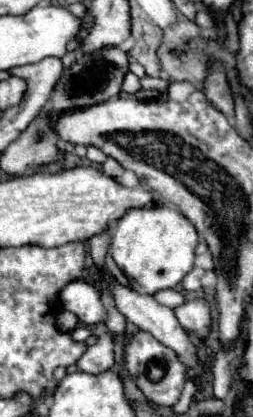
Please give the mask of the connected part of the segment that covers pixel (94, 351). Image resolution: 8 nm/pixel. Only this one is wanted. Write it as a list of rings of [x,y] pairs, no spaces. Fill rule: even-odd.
[[[100,335],[96,345],[90,345],[86,353],[78,359],[78,371],[84,373],[102,373],[114,367],[114,343],[110,335]]]

